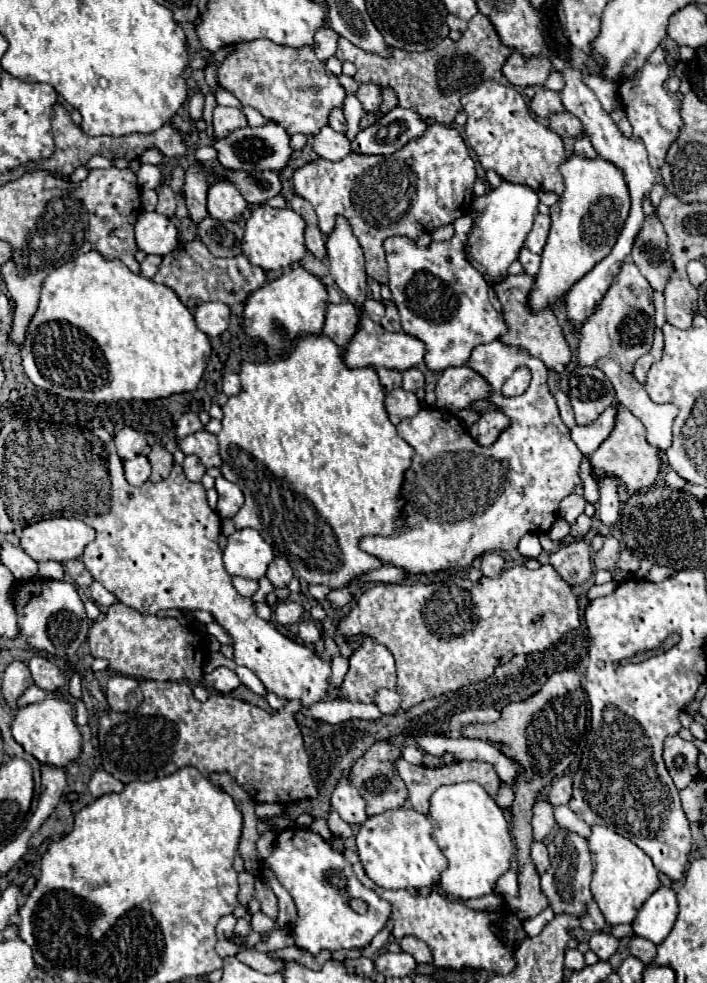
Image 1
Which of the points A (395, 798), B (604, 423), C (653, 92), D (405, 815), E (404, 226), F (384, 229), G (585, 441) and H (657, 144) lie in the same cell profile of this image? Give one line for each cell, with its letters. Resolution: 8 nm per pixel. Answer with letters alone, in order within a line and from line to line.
A
B G
C H
D
E F

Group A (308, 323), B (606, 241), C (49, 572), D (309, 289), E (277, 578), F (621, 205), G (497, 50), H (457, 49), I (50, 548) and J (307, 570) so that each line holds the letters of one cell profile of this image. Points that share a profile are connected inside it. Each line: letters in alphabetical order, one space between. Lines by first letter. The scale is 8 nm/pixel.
A D
B F
C
E
G H
I
J

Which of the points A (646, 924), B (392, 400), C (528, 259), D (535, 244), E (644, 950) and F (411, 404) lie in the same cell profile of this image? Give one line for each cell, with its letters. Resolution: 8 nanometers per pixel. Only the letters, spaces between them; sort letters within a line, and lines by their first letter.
A
B F
C
D
E

